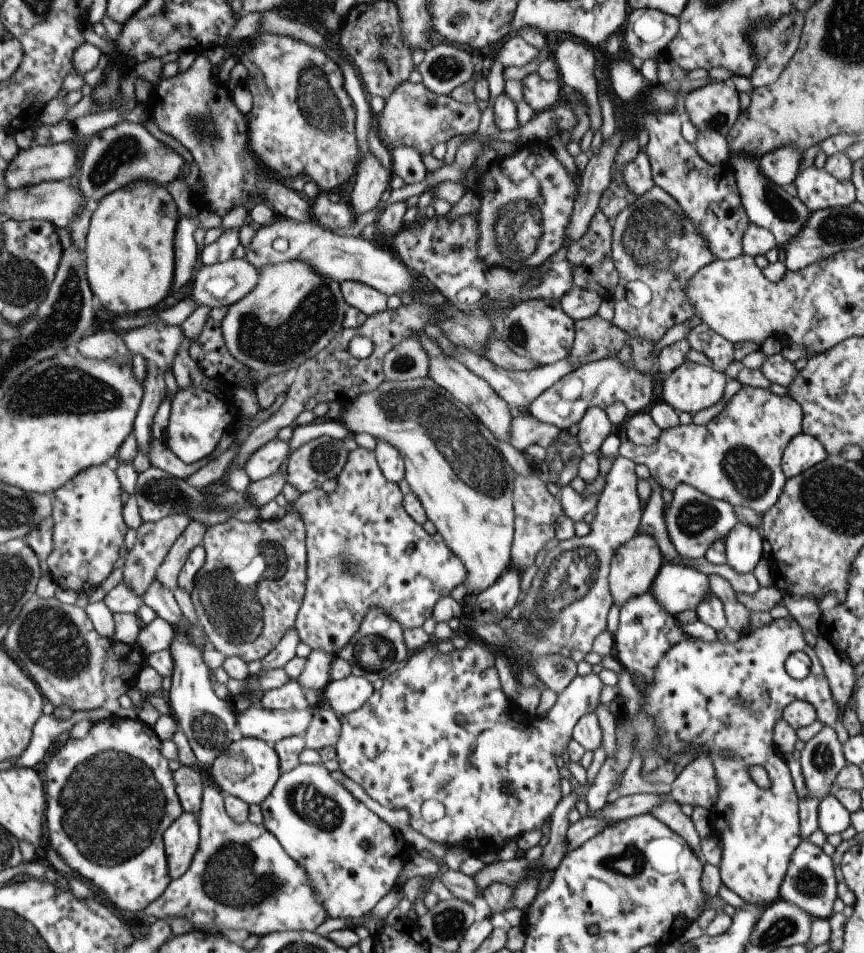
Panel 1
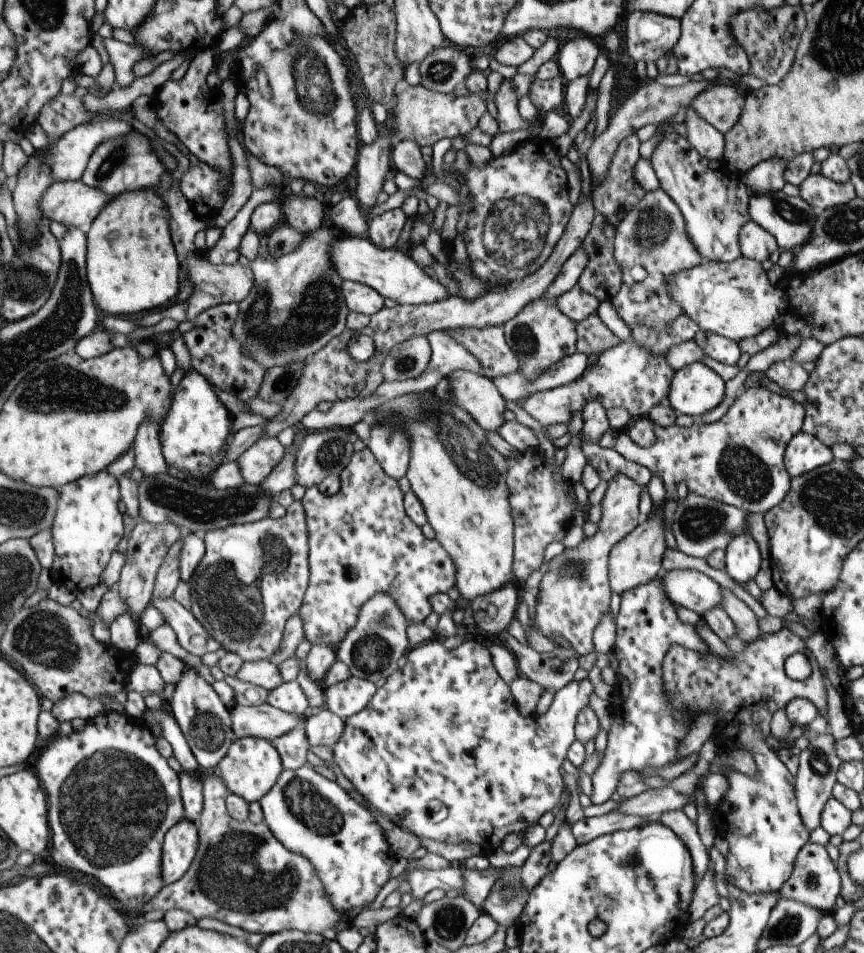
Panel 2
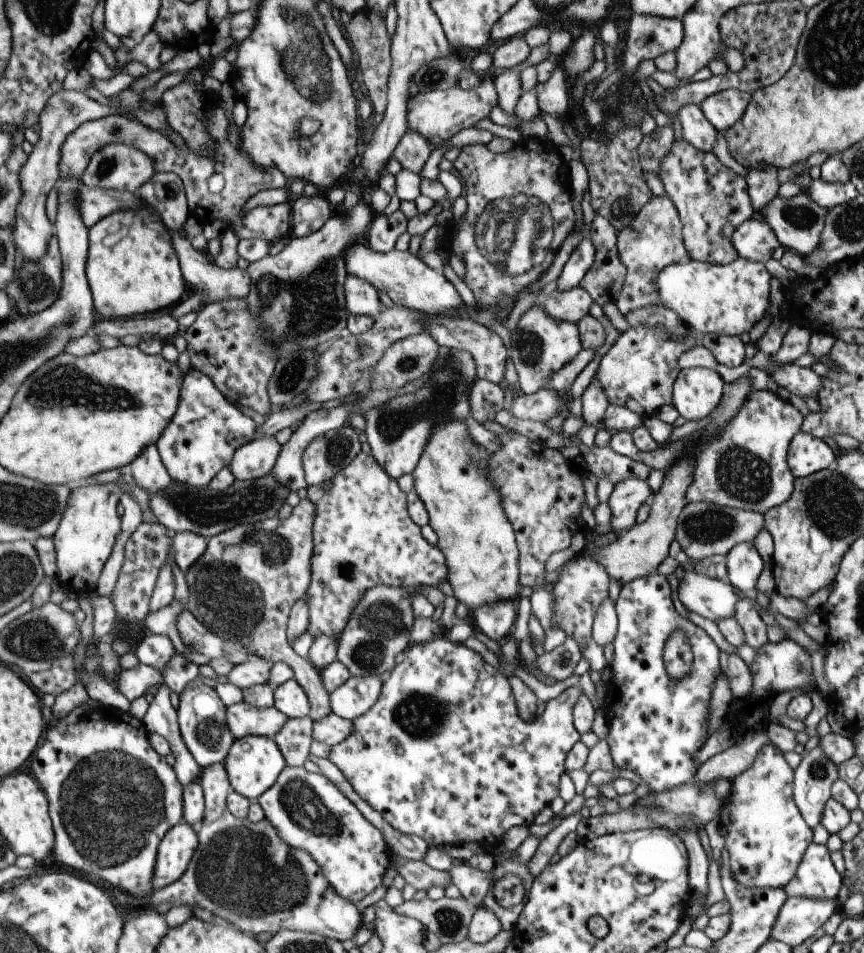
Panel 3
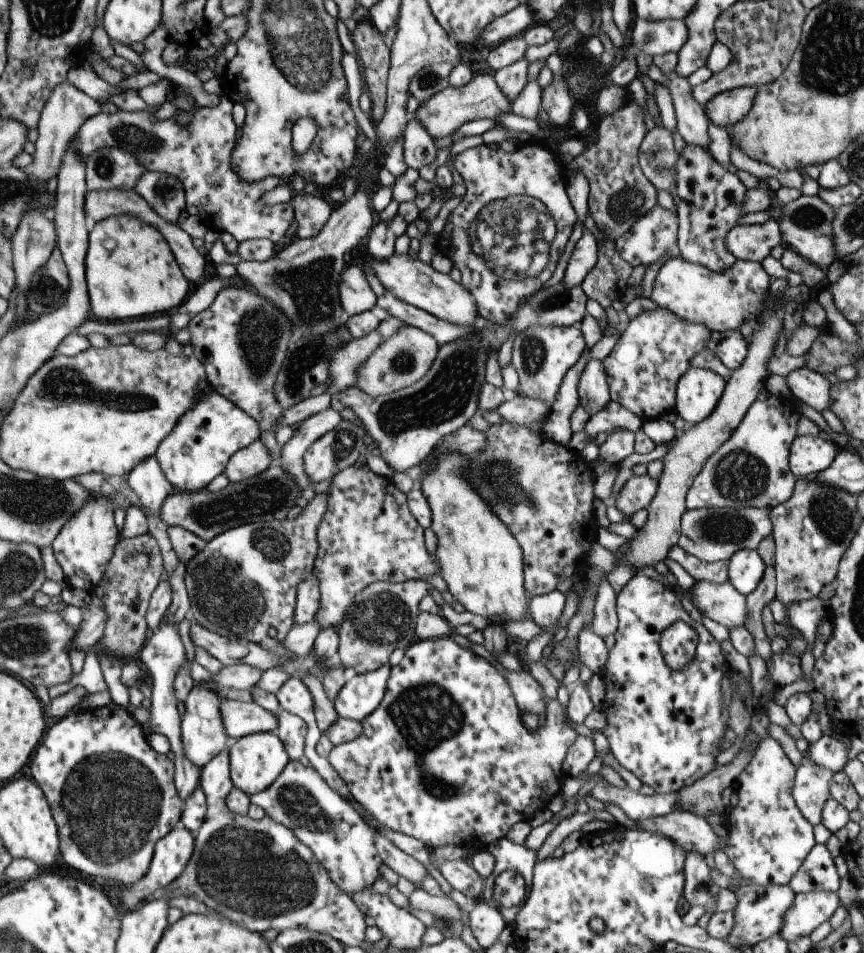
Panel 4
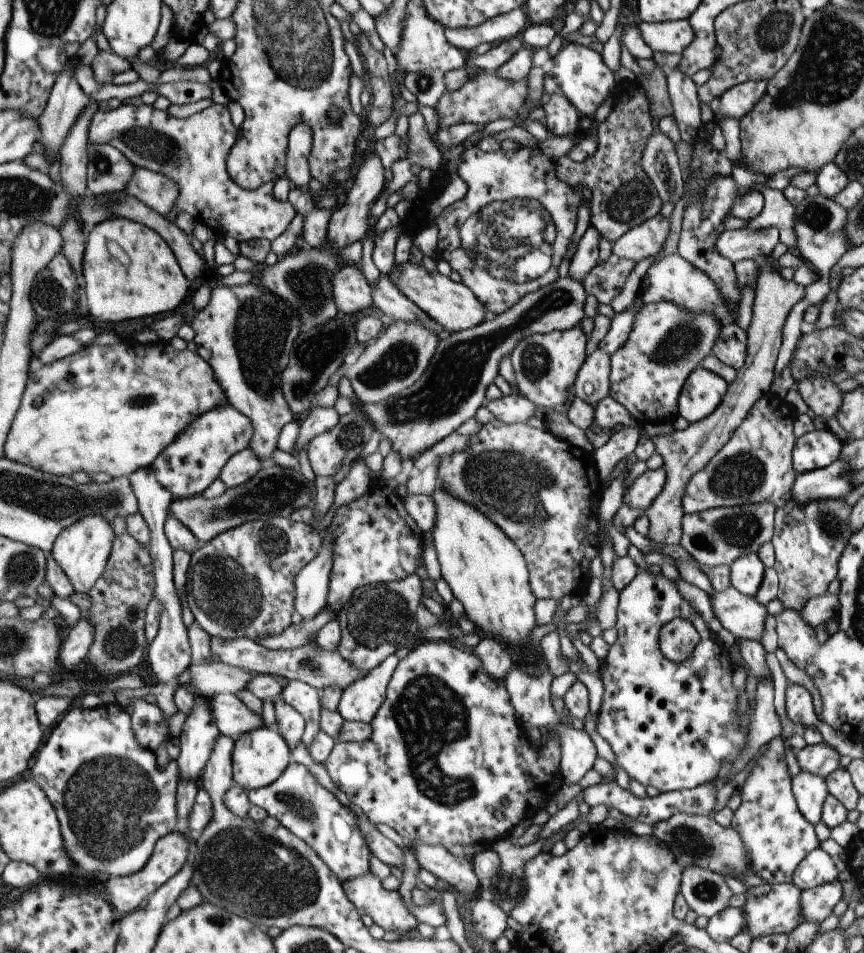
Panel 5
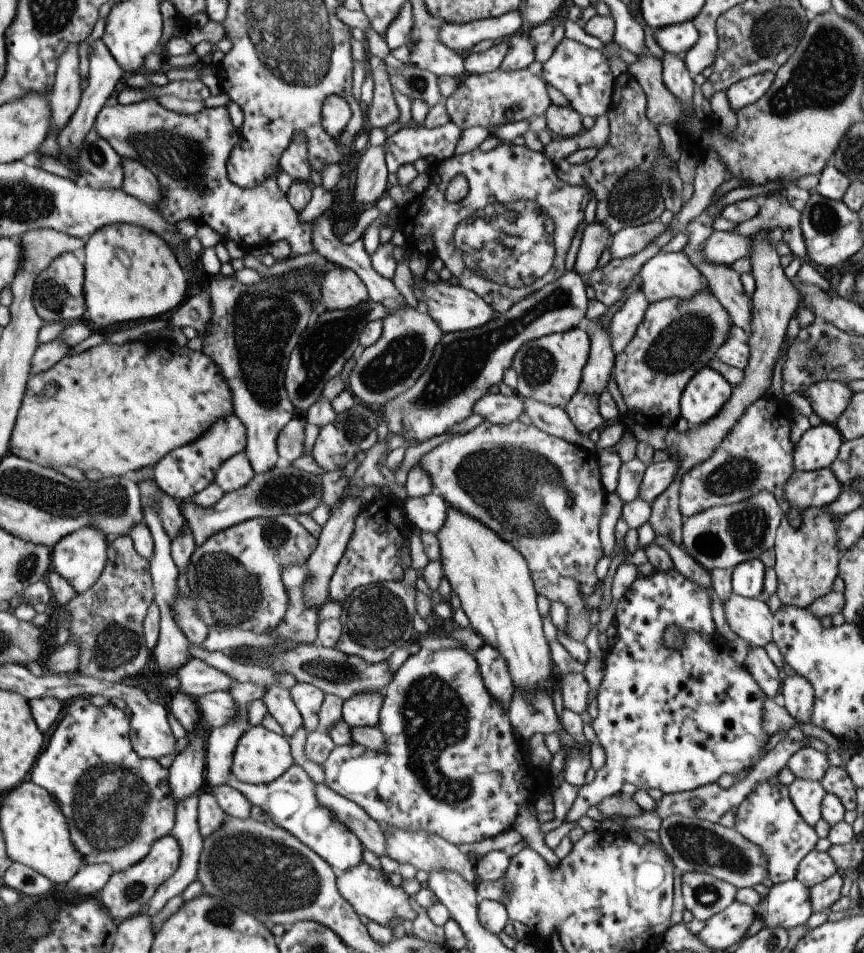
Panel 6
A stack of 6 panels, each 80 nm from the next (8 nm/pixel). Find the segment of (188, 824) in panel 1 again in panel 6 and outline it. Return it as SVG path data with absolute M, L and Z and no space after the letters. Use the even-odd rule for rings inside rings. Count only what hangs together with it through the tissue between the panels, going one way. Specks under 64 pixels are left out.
M165 835L158 838L152 845L149 852L133 867L126 868L125 871L113 873L107 882L102 886L99 898L106 906L111 916L115 920L125 920L134 914L145 910L148 900L154 894L155 889L165 882L178 867L180 861L179 843L174 836Z

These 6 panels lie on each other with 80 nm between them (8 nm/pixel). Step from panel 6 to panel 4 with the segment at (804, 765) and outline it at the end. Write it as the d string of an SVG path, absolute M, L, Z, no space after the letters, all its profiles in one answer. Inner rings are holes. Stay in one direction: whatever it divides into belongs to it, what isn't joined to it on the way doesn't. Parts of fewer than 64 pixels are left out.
M826 732L821 735L821 738L811 743L808 759L817 766L836 773L841 771L843 765L848 761L847 749L841 740Z

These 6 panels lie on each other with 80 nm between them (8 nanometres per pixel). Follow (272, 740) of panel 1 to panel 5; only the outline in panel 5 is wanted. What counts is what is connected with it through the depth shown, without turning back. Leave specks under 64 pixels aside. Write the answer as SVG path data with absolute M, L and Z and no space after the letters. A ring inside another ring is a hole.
M219 693L207 702L221 735L233 739L247 731L265 726L261 713L249 710L234 694Z

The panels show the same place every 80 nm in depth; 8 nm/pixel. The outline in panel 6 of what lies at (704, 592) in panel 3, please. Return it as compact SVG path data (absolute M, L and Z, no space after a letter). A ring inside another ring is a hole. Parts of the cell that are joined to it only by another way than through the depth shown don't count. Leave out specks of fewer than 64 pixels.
M733 591L722 602L722 609L725 616L725 622L733 634L743 638L750 647L763 647L772 640L772 613L761 599L750 599L735 594Z

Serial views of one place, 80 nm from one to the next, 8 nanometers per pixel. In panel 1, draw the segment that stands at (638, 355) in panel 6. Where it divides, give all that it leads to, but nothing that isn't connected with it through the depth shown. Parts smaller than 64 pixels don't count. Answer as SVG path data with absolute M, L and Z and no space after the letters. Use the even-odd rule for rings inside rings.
M607 357L598 361L589 362L575 367L569 374L563 375L545 392L539 393L525 412L534 416L539 422L553 425L558 429L568 429L577 424L583 413L597 407L605 410L613 402L622 402L629 414L642 411L646 404L653 401L651 398L651 373L640 375L633 369L633 362L624 367L615 357Z

